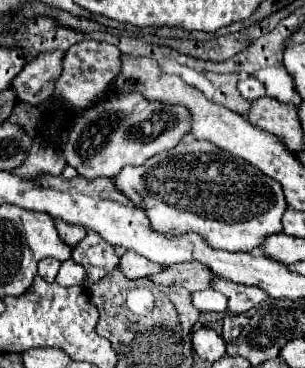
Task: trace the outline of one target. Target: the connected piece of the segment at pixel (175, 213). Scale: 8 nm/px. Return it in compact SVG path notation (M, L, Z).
M182 141L172 151L164 151L148 163L140 167L124 167L120 175L114 179L114 183L132 199L138 207L144 207L144 211L150 217L152 227L162 233L184 233L184 231L196 231L204 235L204 239L224 251L252 251L262 247L264 239L268 235L282 231L282 215L286 211L286 199L282 193L282 185L256 167L248 165L244 159L228 155L228 151L218 149L216 145L208 141Z

